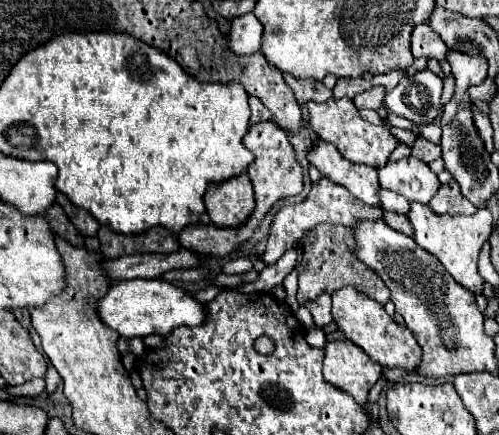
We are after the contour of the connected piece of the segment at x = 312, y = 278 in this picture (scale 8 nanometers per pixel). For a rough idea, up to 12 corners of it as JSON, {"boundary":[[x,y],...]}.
{"boundary":[[351,228],[297,244],[299,304],[353,286],[381,304],[383,280],[355,256]]}

